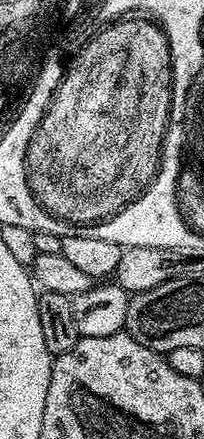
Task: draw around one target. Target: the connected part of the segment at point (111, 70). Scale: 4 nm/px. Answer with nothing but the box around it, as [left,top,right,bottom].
[27,17,172,219]

